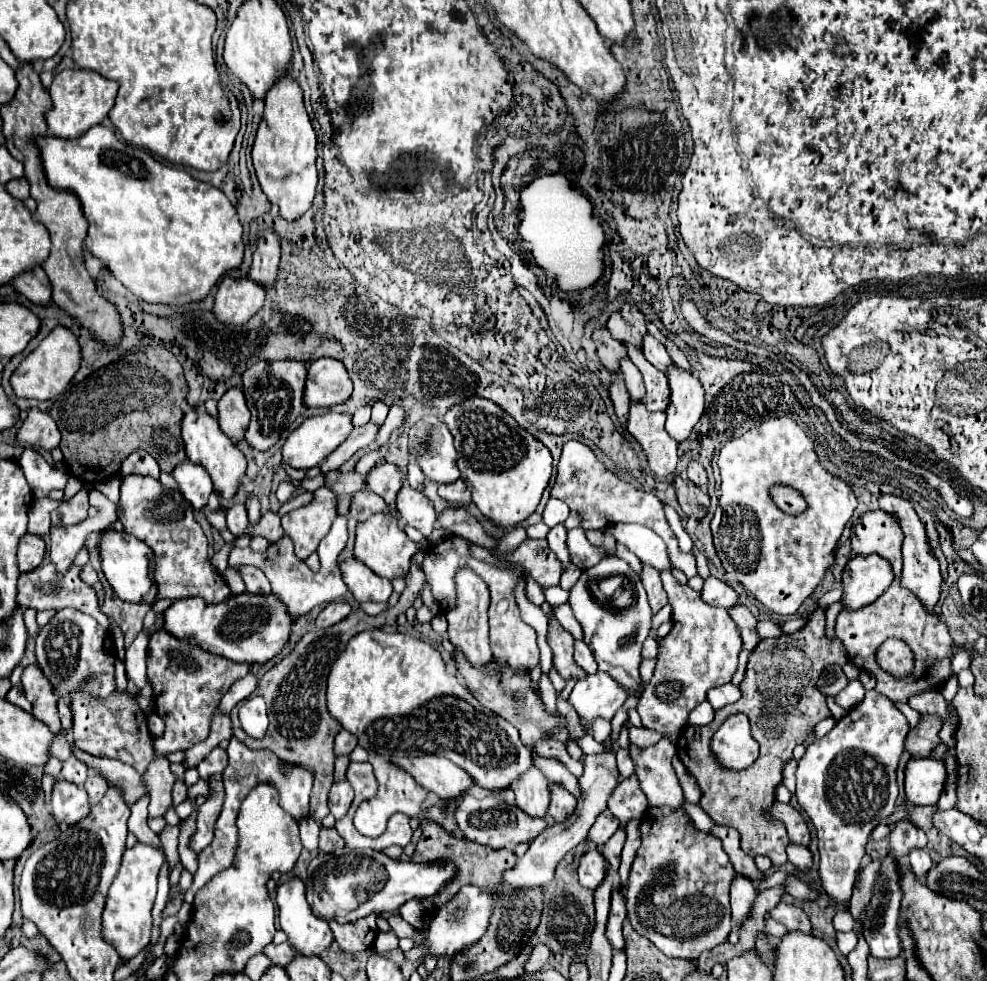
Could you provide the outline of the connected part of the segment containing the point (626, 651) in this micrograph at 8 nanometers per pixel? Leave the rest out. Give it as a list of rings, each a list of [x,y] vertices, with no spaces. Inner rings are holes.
[[[607,556],[597,566],[583,570],[579,580],[569,590],[569,604],[573,608],[575,618],[583,626],[583,638],[587,638],[587,646],[591,648],[595,662],[599,664],[599,670],[609,672],[621,686],[625,686],[629,690],[629,694],[633,694],[637,690],[637,686],[641,684],[641,676],[639,676],[641,646],[651,630],[651,608],[649,608],[647,594],[645,594],[639,574],[635,574],[625,560],[621,560],[617,556]],[[609,576],[623,578],[623,598],[625,600],[615,602],[615,606],[601,604],[591,590],[593,584],[597,584],[601,578],[609,578]]]

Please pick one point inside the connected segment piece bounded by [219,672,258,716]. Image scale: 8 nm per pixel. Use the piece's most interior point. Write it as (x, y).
(241, 690)

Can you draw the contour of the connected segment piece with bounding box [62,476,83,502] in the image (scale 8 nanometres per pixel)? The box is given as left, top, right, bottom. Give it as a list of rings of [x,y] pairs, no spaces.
[[[70,476],[64,488],[64,497],[62,502],[72,498],[83,487],[82,481],[74,476]]]

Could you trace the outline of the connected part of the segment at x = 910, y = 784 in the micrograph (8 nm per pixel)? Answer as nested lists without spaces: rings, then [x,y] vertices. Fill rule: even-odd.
[[[911,758],[905,768],[905,794],[915,806],[935,806],[945,786],[945,762],[939,758]]]

